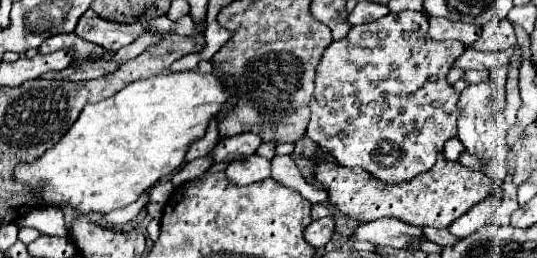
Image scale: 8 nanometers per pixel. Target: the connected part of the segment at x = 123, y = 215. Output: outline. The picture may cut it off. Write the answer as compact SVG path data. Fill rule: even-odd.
M144 194L144 196L140 196L140 200L117 210L114 210L108 214L104 214L102 218L106 220L106 224L126 224L126 222L131 222L142 210L142 206L144 206L144 202L146 202L146 196L148 194Z

